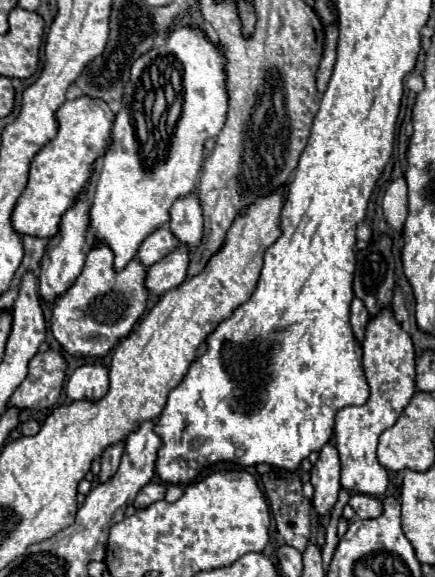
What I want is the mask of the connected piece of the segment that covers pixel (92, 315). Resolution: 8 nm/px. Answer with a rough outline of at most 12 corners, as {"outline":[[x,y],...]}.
{"outline":[[94,243],[56,297],[64,351],[104,357],[140,321],[148,267]]}

